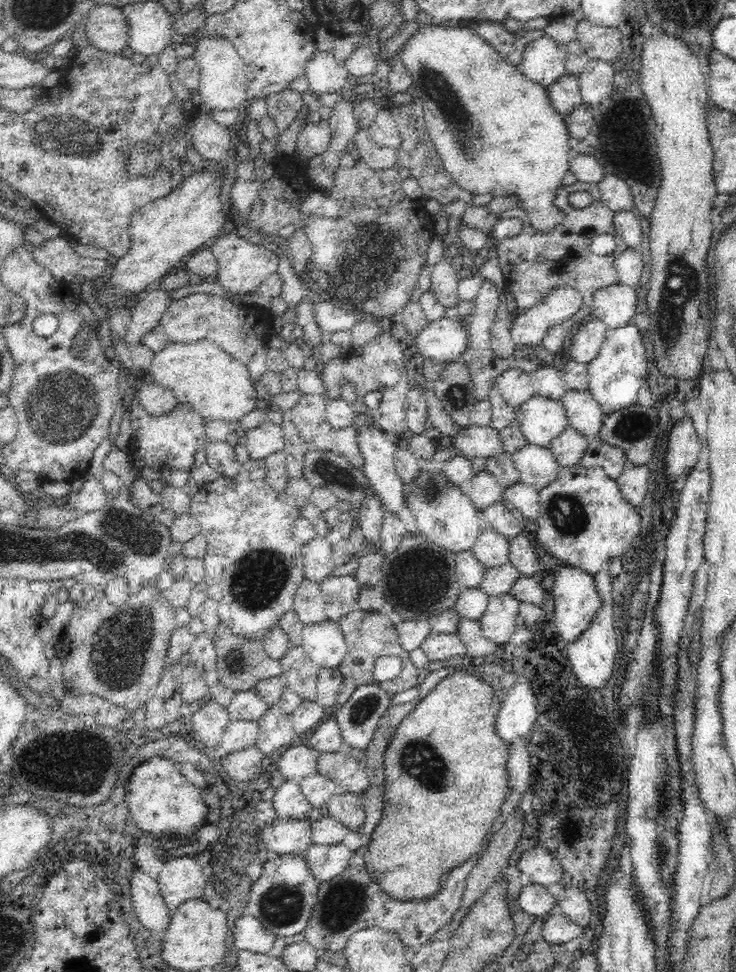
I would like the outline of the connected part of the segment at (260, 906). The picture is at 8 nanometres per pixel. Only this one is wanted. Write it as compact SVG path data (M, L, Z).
M304 855L270 856L268 860L260 877L251 885L246 912L257 918L266 930L290 938L307 927L320 884L310 872Z

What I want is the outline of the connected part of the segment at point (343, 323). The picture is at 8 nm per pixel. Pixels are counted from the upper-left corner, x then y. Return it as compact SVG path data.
M326 296L320 302L316 301L314 303L314 319L327 336L333 332L350 331L356 325L356 320L360 322L360 319L356 316L346 314L344 310L336 308Z

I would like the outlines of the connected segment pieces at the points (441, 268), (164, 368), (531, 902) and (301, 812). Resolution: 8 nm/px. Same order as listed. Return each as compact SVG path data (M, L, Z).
M442 258L436 266L433 267L431 288L435 298L445 308L457 307L458 296L458 272L448 258Z
M208 339L192 344L170 341L155 353L144 375L158 386L168 388L178 402L190 403L206 421L222 419L232 425L257 408L258 394L246 364Z
M524 880L522 884L528 884L528 886L522 887L518 896L520 908L522 908L524 912L541 918L557 913L557 897L550 895L545 886L532 884L526 880Z
M293 779L275 789L273 807L278 817L292 820L308 819L312 808L302 792L301 782Z

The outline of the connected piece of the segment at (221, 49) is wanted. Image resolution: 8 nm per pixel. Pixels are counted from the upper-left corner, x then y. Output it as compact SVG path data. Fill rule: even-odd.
M206 36L206 38L193 38L187 42L192 43L196 48L192 58L198 63L200 69L197 92L202 96L205 104L214 109L239 110L243 104L250 102L246 92L244 61L229 40L219 36Z

